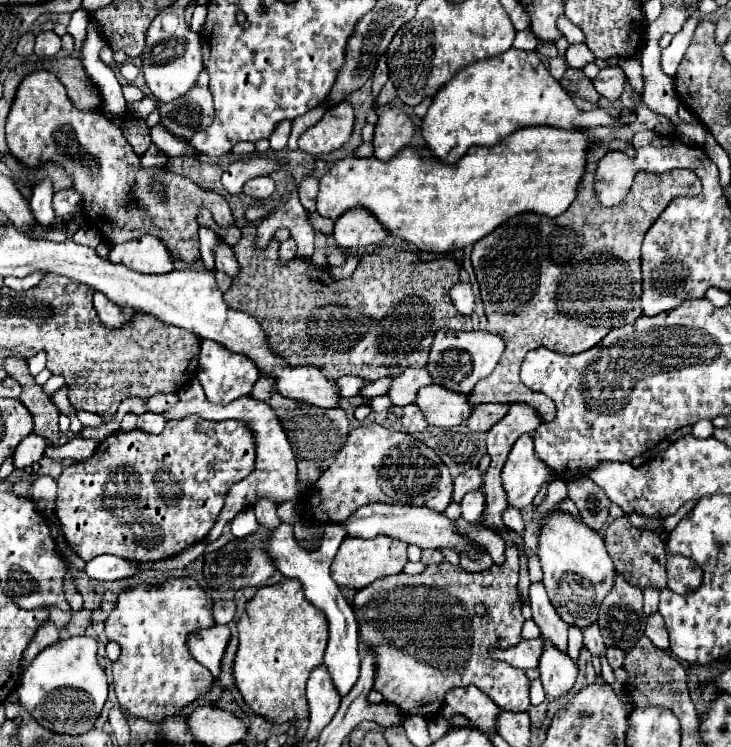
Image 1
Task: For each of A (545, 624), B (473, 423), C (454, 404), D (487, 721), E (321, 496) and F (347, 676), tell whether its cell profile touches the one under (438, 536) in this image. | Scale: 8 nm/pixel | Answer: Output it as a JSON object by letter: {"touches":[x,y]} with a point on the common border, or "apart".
{"A":"apart","B":"apart","C":"apart","D":"apart","E":{"touches":[393,503]},"F":{"touches":[343,529]}}

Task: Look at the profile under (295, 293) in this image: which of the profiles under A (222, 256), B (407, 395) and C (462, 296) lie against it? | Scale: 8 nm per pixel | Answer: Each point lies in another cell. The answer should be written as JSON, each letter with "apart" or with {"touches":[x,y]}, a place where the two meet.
{"A":{"touches":[238,262]},"B":{"touches":[406,368]},"C":{"touches":[451,300]}}

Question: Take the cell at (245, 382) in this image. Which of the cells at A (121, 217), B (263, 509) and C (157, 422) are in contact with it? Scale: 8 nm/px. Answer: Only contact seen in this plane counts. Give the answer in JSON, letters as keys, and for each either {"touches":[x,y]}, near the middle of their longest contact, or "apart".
{"A":"apart","B":"apart","C":"apart"}

